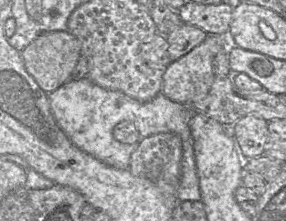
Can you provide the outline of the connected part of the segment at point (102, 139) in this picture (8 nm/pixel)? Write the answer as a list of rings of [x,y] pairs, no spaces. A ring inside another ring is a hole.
[[[88,78],[68,80],[63,86],[49,94],[49,102],[51,111],[58,126],[77,148],[117,169],[129,169],[131,155],[139,145],[139,143],[124,144],[118,142],[113,137],[113,129],[121,121],[132,121],[140,133],[141,138],[158,133],[175,133],[179,135],[182,140],[182,167],[180,183],[177,190],[177,201],[201,200],[199,178],[196,170],[194,149],[189,128],[190,115],[196,111],[194,111],[191,106],[185,106],[183,104],[174,102],[167,98],[163,93],[159,93],[155,98],[148,102],[140,102],[125,95],[121,91],[107,90],[102,88]]]

